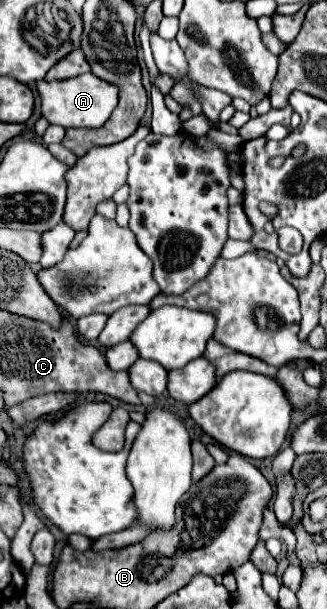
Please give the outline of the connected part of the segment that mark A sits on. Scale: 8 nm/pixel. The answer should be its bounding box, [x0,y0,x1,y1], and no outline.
[36,73,118,129]

